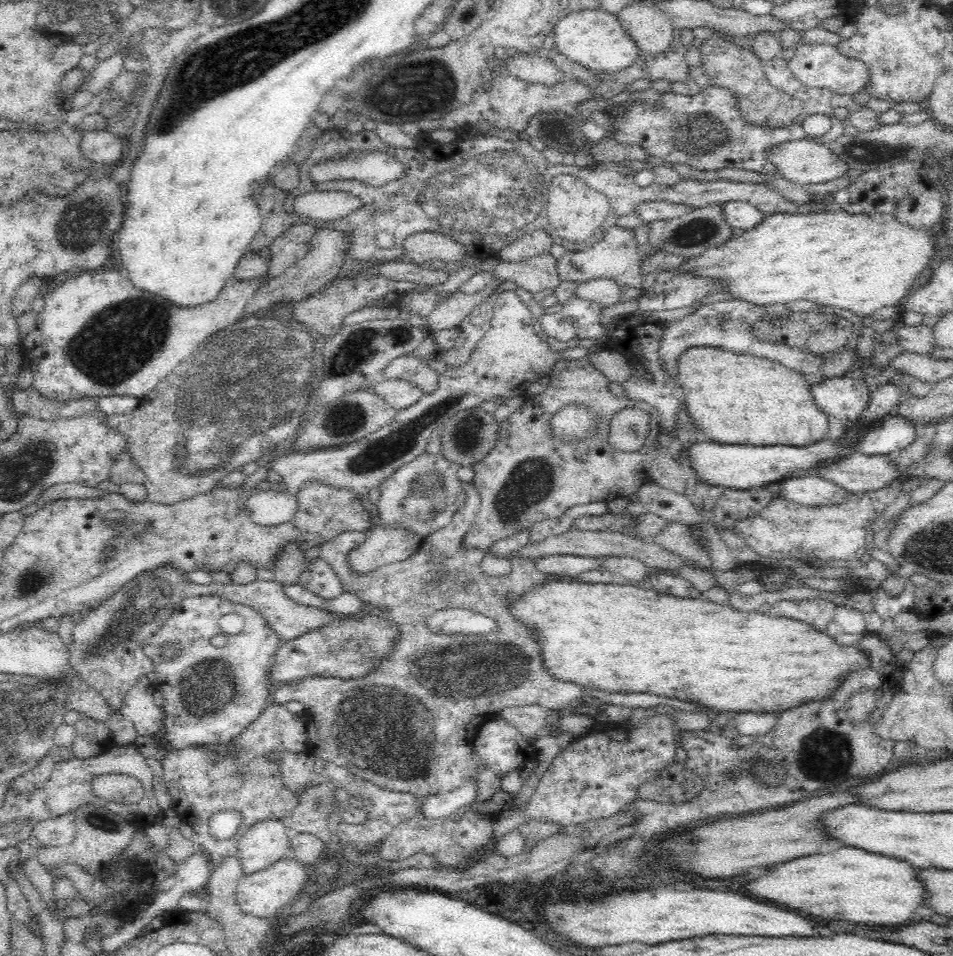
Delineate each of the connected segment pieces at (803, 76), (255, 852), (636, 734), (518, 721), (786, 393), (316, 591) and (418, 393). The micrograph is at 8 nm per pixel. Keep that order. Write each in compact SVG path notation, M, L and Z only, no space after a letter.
M797 44L794 56L787 62L792 74L803 87L828 88L833 94L866 93L869 83L867 66L861 61L842 56L837 49L829 44Z
M266 818L240 835L236 855L240 858L243 874L260 872L289 855L291 839L286 835L288 825L285 820Z
M664 712L640 724L612 722L600 727L594 722L586 736L574 738L558 753L539 779L531 799L518 809L530 819L556 822L565 828L612 816L638 798L641 784L675 761L677 732L673 719Z
M536 704L524 706L508 706L496 713L496 717L502 718L506 723L518 729L520 734L529 740L540 730L545 730L548 726L548 709Z
M697 346L682 351L675 378L691 420L705 439L724 444L808 446L828 432L828 415L813 401L812 385L779 362L726 349Z
M320 557L309 560L306 571L300 574L298 585L323 600L332 600L344 592L334 569Z
M386 379L384 382L374 384L370 390L381 396L395 409L404 409L412 406L424 394L416 385L406 380Z

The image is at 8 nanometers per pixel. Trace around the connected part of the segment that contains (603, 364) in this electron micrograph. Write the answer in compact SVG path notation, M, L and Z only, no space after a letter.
M603 350L595 353L590 351L585 357L593 368L599 370L609 382L622 385L630 378L633 367L629 363L629 359L618 351Z

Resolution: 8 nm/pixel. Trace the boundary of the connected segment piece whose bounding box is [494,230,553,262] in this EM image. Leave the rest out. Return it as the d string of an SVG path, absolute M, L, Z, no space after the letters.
M536 230L534 233L518 238L494 255L501 262L520 262L526 258L548 253L552 245L552 239L548 237L546 231Z

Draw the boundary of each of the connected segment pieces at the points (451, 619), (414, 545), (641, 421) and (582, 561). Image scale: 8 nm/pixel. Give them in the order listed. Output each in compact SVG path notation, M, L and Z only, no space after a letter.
M462 608L438 610L428 616L426 624L436 634L483 635L497 631L493 618Z
M376 526L346 557L354 573L366 575L393 562L406 560L423 543L423 537L403 526Z
M628 406L612 416L608 426L608 443L624 452L639 451L649 434L651 414Z
M550 555L534 559L534 565L546 575L559 575L574 578L581 573L600 569L602 558L574 555Z

